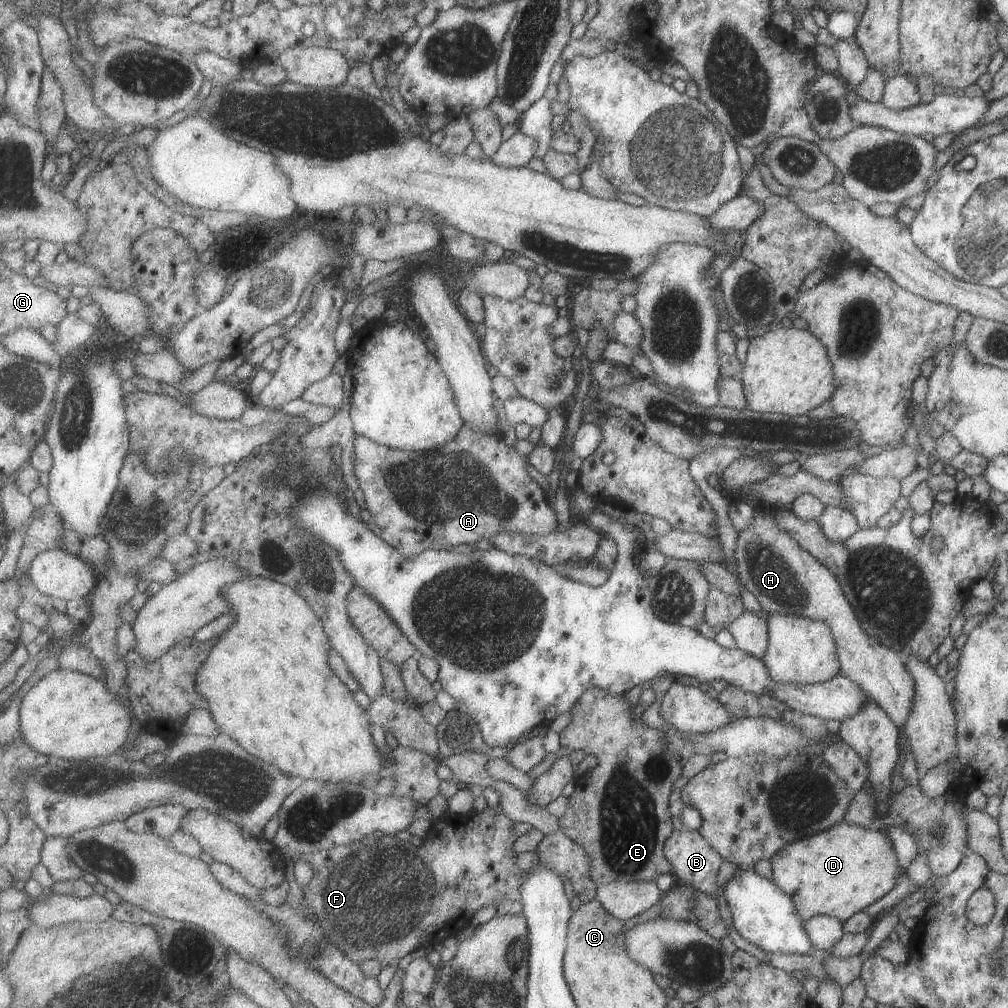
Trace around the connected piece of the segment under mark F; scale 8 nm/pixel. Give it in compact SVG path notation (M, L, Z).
M500 804L496 812L488 808L482 813L474 811L467 816L443 814L432 824L420 848L395 835L385 835L383 838L369 835L350 845L298 856L296 859L309 861L315 867L314 881L304 889L304 898L326 935L352 961L362 965L368 960L377 959L385 967L398 964L398 960L401 961L414 950L424 947L432 949L452 936L457 937L471 924L480 908L499 905L508 899L522 901L529 872L516 864L518 853L514 852L514 844L518 836L514 834L514 824L513 818L507 816Z

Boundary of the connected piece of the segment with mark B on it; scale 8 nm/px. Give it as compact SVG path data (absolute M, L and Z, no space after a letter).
M675 831L668 838L664 852L677 881L710 897L719 895L716 882L724 860L697 831Z

